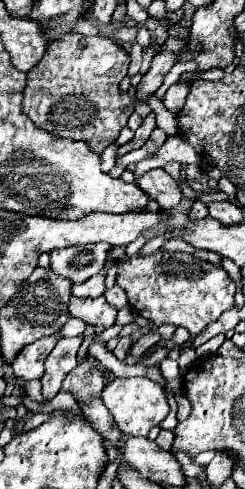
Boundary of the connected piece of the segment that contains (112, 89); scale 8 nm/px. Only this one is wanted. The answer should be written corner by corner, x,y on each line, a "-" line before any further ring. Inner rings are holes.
65,33
61,39
51,41
43,59
37,67
27,73
27,87
23,99
23,113
39,127
59,137
67,137
73,141
85,141
89,149
97,155
103,153
105,147
115,143
119,131
127,125
129,115
133,113
133,101
127,93
121,93
119,83
127,75
129,53
107,37
85,37
79,33

